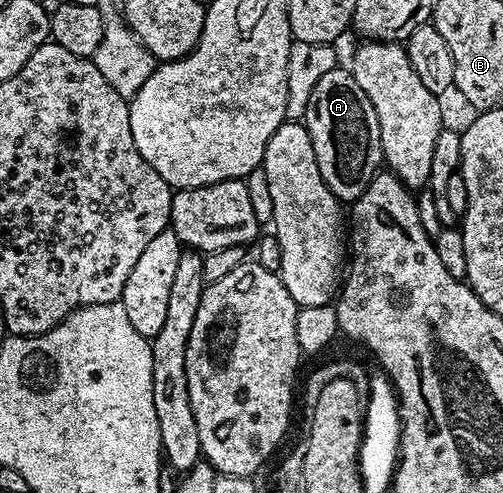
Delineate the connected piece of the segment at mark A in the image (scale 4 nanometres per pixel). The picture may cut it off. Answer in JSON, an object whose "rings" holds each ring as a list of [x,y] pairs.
{"rings":[[[343,66],[329,70],[313,87],[301,120],[311,135],[321,178],[335,199],[353,202],[361,198],[375,173],[380,171],[384,159],[377,110],[373,102],[365,98],[365,90],[357,86],[357,78],[353,78],[353,74]]]}

